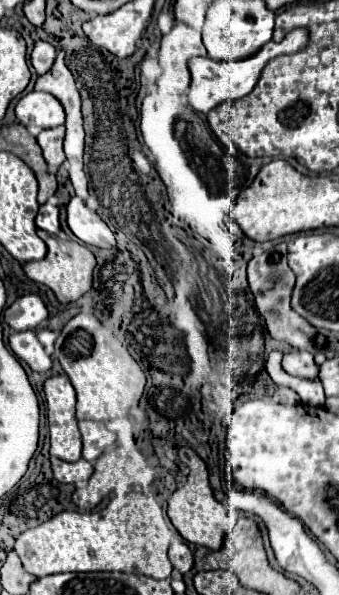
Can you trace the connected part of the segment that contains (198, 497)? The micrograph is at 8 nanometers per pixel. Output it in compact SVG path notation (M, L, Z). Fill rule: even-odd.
M190 469L188 481L172 493L168 499L168 517L178 533L192 545L204 545L208 549L220 549L224 535L228 533L228 509L224 503L216 501L212 487L206 477L206 469Z

